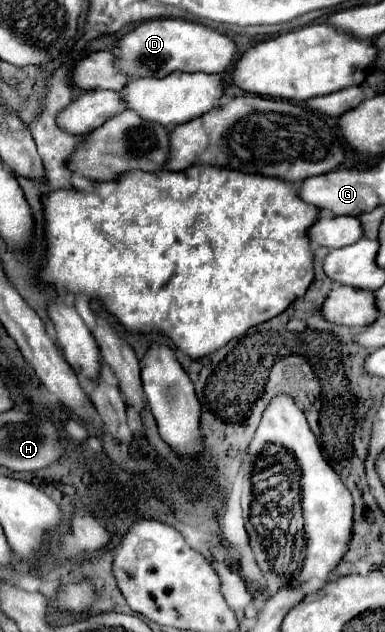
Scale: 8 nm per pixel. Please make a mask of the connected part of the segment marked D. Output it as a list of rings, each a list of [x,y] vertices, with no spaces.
[[[152,19],[124,35],[118,43],[116,55],[120,55],[122,71],[136,77],[164,77],[172,71],[222,73],[234,65],[238,45],[228,35],[202,23],[186,19]]]

